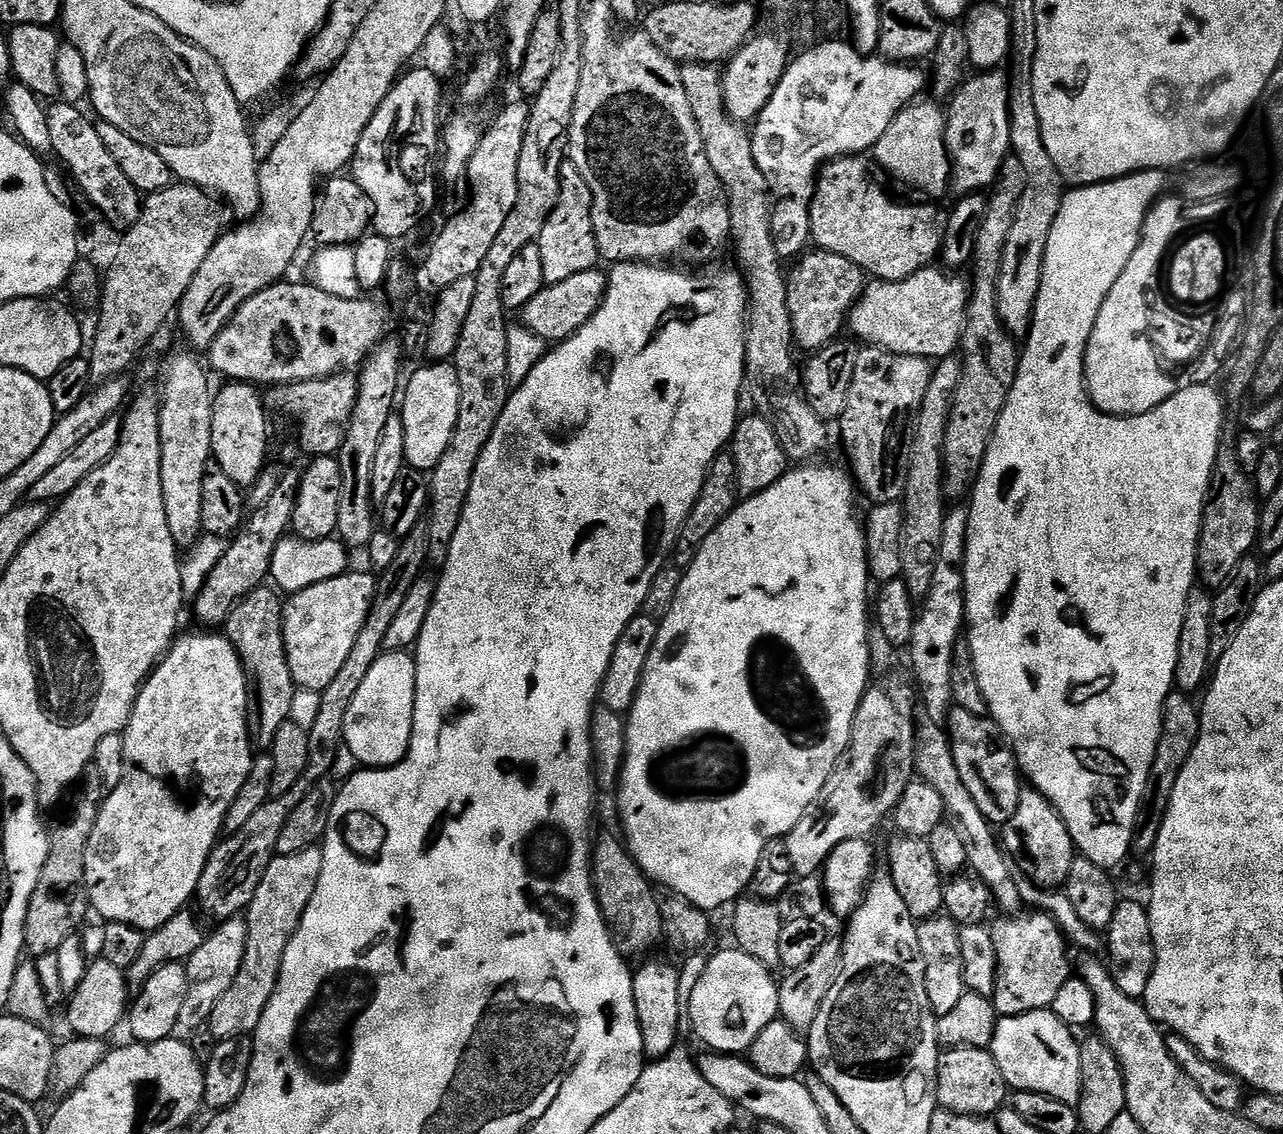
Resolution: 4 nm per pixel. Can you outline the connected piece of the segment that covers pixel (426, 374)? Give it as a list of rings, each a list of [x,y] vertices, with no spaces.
[[[428,362],[412,377],[407,377],[402,388],[402,403],[398,415],[406,430],[405,465],[416,468],[425,474],[442,462],[442,454],[446,454],[446,446],[450,446],[450,434],[454,434],[454,426],[458,426],[458,370],[452,362]]]

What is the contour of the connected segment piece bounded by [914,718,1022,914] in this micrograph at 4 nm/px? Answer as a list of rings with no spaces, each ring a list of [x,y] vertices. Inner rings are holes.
[[[927,718],[921,719],[915,725],[916,730],[916,767],[915,775],[919,779],[925,780],[938,794],[942,794],[944,803],[944,814],[947,823],[958,832],[962,843],[966,846],[968,855],[967,867],[975,875],[986,882],[986,886],[992,892],[995,907],[1004,914],[1016,914],[1021,911],[1022,901],[1019,896],[1018,886],[1010,874],[1010,862],[1002,849],[1001,841],[992,834],[994,825],[988,821],[978,810],[974,803],[974,797],[970,790],[966,790],[966,782],[962,782],[962,774],[958,774],[958,766],[954,766],[954,754],[952,753],[952,743],[948,740],[948,733],[939,724]]]

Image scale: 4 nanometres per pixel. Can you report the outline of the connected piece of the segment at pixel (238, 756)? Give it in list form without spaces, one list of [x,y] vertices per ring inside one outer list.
[[[200,631],[204,632],[192,632],[189,636],[181,635],[168,649],[168,653],[160,657],[159,664],[152,669],[152,675],[144,681],[144,685],[136,695],[128,724],[122,733],[124,737],[122,782],[118,782],[118,786],[107,793],[108,797],[105,798],[104,805],[99,805],[96,825],[90,834],[90,842],[86,846],[84,885],[88,891],[88,903],[91,911],[95,915],[97,912],[102,918],[101,921],[122,922],[126,926],[139,928],[145,934],[155,932],[157,928],[170,922],[170,918],[174,918],[179,912],[183,912],[189,907],[190,901],[196,894],[198,878],[202,878],[202,870],[210,858],[212,849],[221,839],[226,810],[230,810],[230,802],[234,802],[234,798],[238,798],[238,790],[242,790],[242,785],[250,774],[254,759],[254,745],[248,739],[248,683],[244,677],[244,664],[238,658],[238,654],[227,636],[223,634],[211,636],[208,633],[211,631]]]

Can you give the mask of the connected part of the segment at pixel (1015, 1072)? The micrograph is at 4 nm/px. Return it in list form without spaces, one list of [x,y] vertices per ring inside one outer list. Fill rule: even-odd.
[[[1051,1010],[1027,1012],[997,1019],[990,1049],[1009,1089],[1046,1094],[1058,1102],[1079,1105],[1082,1090],[1082,1062],[1077,1033]]]

